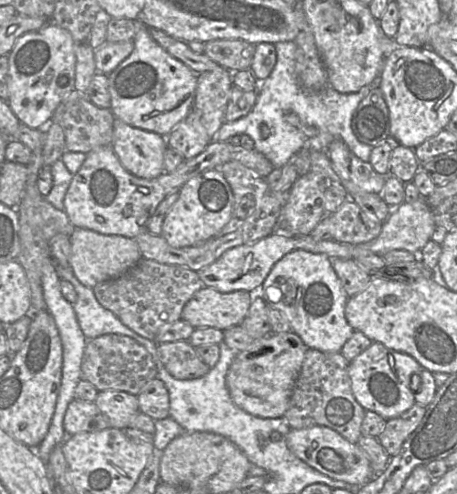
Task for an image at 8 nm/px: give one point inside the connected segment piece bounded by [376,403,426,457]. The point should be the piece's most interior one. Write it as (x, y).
(396, 430)

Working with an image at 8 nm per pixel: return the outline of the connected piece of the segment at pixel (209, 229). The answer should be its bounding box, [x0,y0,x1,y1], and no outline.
[162,169,234,248]

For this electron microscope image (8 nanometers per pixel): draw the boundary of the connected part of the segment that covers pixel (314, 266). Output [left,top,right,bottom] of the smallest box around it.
[262,249,354,352]

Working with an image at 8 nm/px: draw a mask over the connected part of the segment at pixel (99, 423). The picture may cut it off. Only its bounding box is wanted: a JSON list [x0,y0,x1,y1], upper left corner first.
[63,399,111,436]

